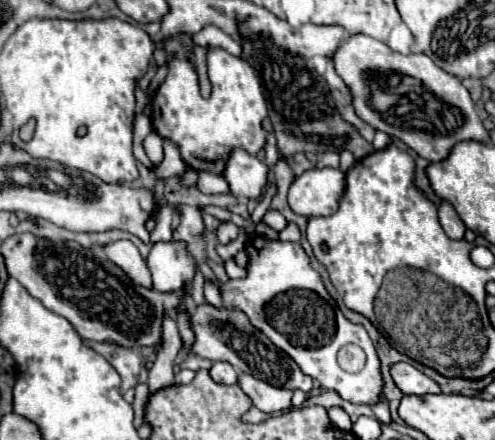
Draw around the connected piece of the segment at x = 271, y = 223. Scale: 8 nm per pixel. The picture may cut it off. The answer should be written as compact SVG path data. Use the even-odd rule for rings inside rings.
M272 209L264 215L262 221L264 221L268 227L272 227L274 231L282 231L282 229L288 225L288 221L286 221L278 211L272 211Z

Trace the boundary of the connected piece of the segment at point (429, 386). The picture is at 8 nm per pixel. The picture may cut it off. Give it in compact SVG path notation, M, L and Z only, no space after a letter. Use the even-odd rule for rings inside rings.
M396 363L390 369L396 385L406 393L406 395L426 395L426 393L440 393L440 387L428 379L424 373L414 369L410 363Z

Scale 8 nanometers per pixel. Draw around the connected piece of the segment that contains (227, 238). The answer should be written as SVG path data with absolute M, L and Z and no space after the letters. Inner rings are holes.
M220 223L220 227L216 229L216 239L218 239L218 243L222 243L222 245L228 245L230 241L234 241L236 237L238 237L238 233L240 233L240 229L234 225L234 223Z

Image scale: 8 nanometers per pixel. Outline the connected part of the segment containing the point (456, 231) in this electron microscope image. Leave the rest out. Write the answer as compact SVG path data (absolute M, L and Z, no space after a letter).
M442 203L440 209L438 209L438 217L440 217L440 225L442 229L446 231L446 235L450 239L462 239L464 237L464 231L466 231L466 225L460 221L460 217L456 215L454 207L450 203Z

